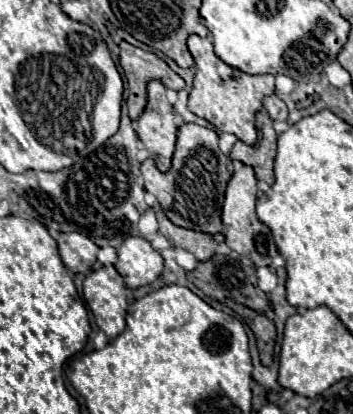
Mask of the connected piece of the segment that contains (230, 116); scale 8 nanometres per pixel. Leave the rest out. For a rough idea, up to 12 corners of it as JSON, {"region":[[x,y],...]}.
{"region":[[191,35],[189,109],[213,127],[257,141],[255,113],[275,77],[223,63]]}

